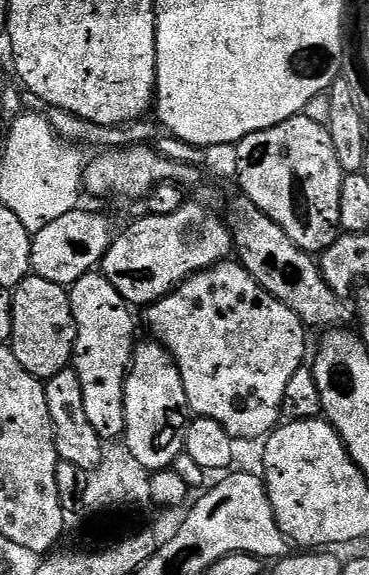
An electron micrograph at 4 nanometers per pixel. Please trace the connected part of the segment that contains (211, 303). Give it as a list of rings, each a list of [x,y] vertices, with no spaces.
[[[240,262],[217,263],[208,271],[184,279],[157,303],[150,303],[144,315],[153,330],[152,338],[169,352],[179,371],[185,401],[194,416],[217,421],[234,441],[260,440],[274,430],[283,392],[307,359],[307,328],[283,301],[262,289]]]

